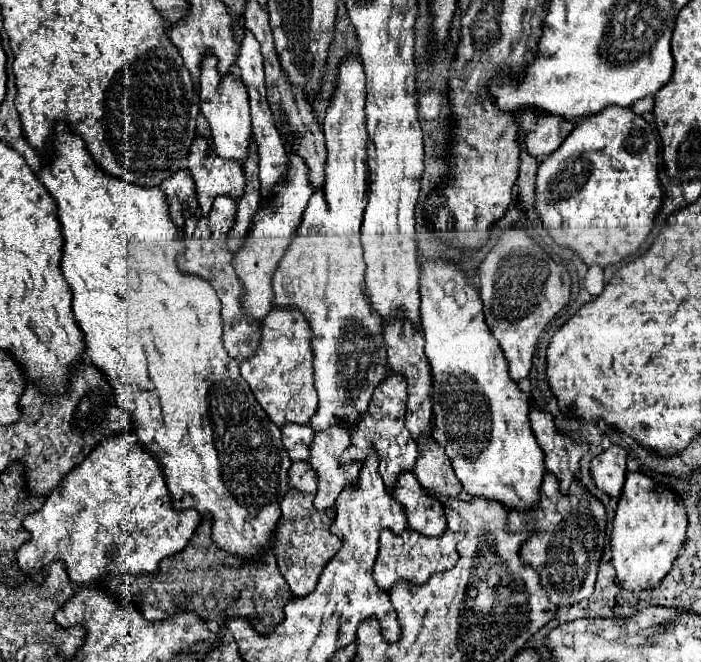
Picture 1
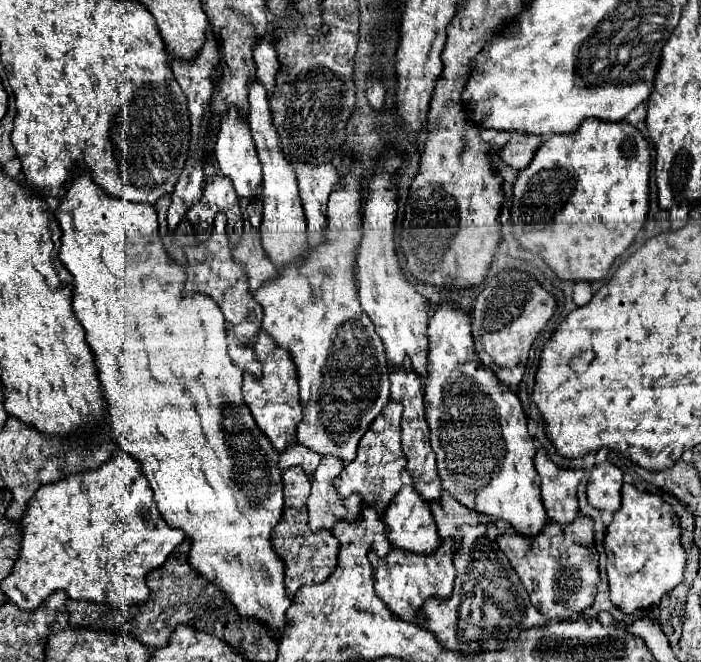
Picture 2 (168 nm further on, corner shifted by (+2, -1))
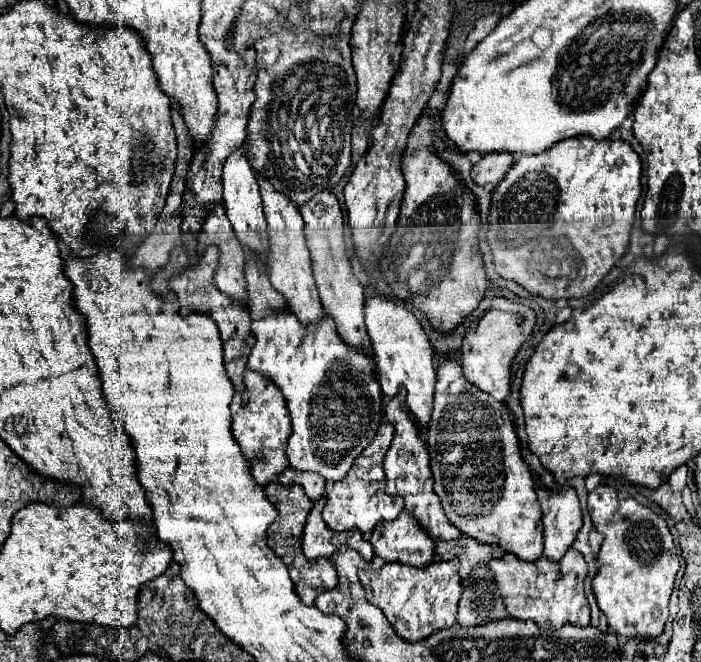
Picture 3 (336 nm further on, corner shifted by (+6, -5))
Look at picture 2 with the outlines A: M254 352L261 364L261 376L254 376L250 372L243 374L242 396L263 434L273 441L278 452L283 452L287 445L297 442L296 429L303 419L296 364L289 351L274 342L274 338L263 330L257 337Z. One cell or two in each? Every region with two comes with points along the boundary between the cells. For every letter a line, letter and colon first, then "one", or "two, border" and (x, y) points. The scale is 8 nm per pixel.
A: one

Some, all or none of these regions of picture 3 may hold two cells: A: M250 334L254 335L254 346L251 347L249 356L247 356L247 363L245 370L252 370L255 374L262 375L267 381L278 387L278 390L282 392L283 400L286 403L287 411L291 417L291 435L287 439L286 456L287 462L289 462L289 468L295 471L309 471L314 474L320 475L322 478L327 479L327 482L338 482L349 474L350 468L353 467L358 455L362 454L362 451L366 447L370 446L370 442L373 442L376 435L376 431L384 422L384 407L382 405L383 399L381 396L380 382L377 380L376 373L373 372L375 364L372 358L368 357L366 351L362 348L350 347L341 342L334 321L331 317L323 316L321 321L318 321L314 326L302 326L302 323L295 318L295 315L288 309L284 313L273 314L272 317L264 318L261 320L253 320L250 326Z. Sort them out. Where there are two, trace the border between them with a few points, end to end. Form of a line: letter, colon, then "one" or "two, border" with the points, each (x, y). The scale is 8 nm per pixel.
A: one

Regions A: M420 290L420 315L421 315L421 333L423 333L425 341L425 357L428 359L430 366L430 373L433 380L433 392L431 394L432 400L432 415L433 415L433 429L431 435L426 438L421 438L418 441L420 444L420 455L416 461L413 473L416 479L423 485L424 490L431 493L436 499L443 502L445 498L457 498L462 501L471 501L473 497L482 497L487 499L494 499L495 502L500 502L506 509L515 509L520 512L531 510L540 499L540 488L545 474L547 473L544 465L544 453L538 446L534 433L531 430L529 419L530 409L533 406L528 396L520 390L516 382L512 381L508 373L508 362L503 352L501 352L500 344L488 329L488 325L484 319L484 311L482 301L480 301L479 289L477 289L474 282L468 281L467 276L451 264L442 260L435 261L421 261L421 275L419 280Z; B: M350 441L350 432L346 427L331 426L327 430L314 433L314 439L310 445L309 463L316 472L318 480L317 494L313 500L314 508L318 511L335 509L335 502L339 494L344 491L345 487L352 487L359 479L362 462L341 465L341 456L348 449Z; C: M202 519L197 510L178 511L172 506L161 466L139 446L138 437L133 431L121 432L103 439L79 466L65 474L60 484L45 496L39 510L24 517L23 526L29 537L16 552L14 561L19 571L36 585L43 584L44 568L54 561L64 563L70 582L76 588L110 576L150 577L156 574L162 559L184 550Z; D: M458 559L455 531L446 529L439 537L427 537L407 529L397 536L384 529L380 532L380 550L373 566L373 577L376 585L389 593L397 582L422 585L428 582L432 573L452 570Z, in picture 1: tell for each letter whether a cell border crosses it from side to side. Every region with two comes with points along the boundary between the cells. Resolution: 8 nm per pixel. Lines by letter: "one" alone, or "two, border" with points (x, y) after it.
A: two, border (431, 434), (433, 439), (443, 449), (461, 488), (471, 498)
B: one
C: one
D: one

